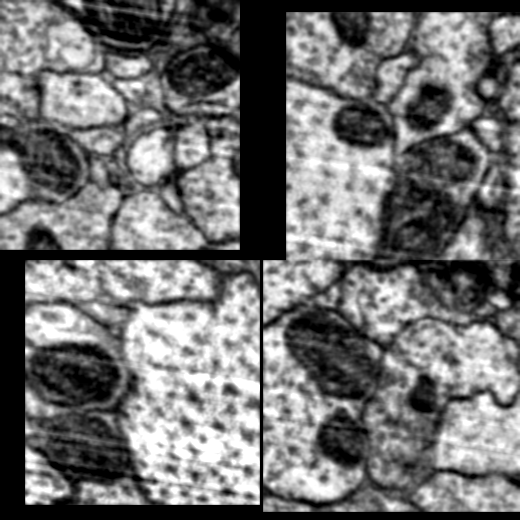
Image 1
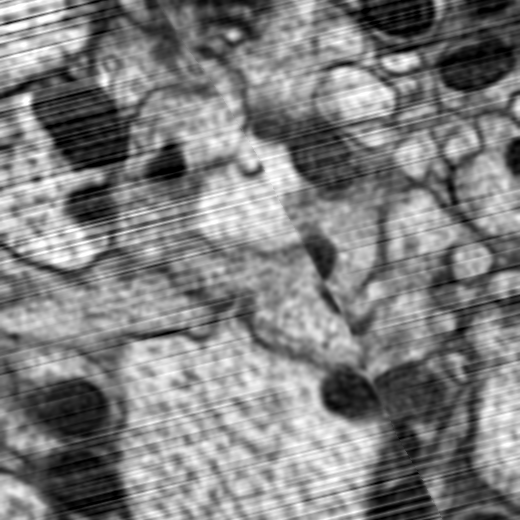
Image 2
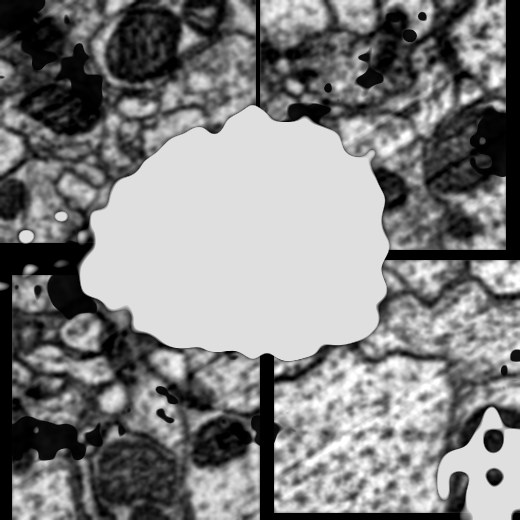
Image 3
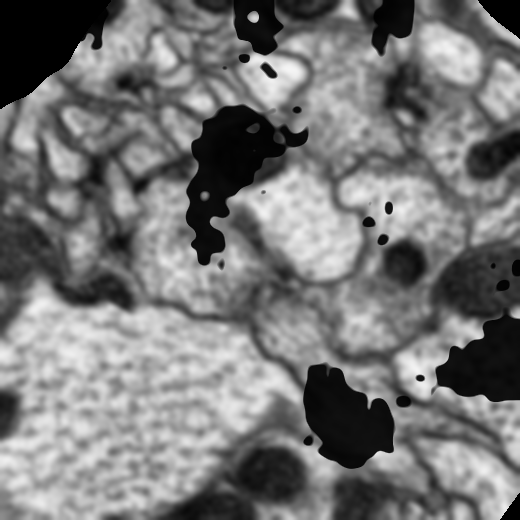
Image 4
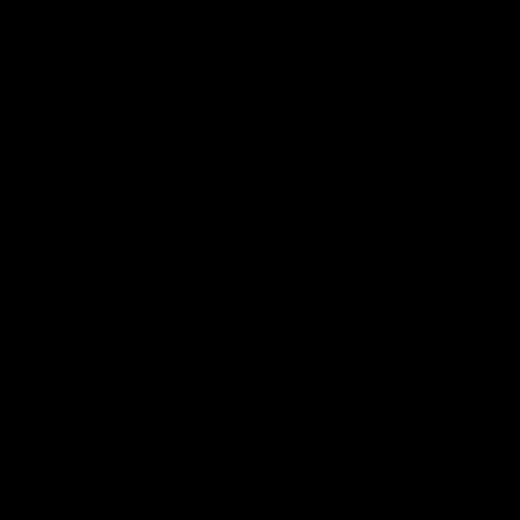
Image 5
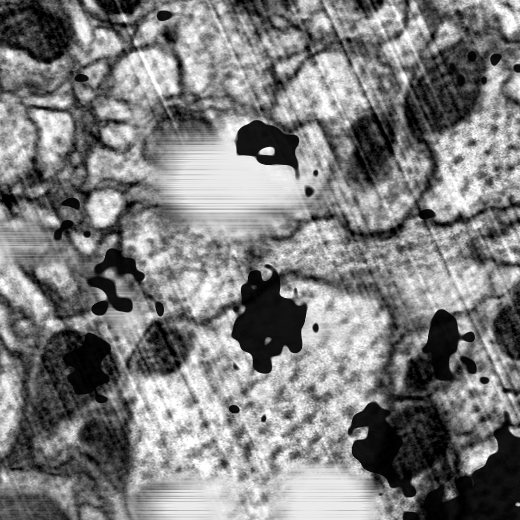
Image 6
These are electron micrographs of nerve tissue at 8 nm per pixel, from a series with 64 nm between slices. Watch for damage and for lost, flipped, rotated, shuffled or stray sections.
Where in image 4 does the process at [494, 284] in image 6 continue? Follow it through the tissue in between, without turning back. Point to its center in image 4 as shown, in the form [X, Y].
[420, 483]

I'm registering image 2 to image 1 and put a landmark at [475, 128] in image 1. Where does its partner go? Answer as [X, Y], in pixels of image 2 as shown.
[440, 360]

